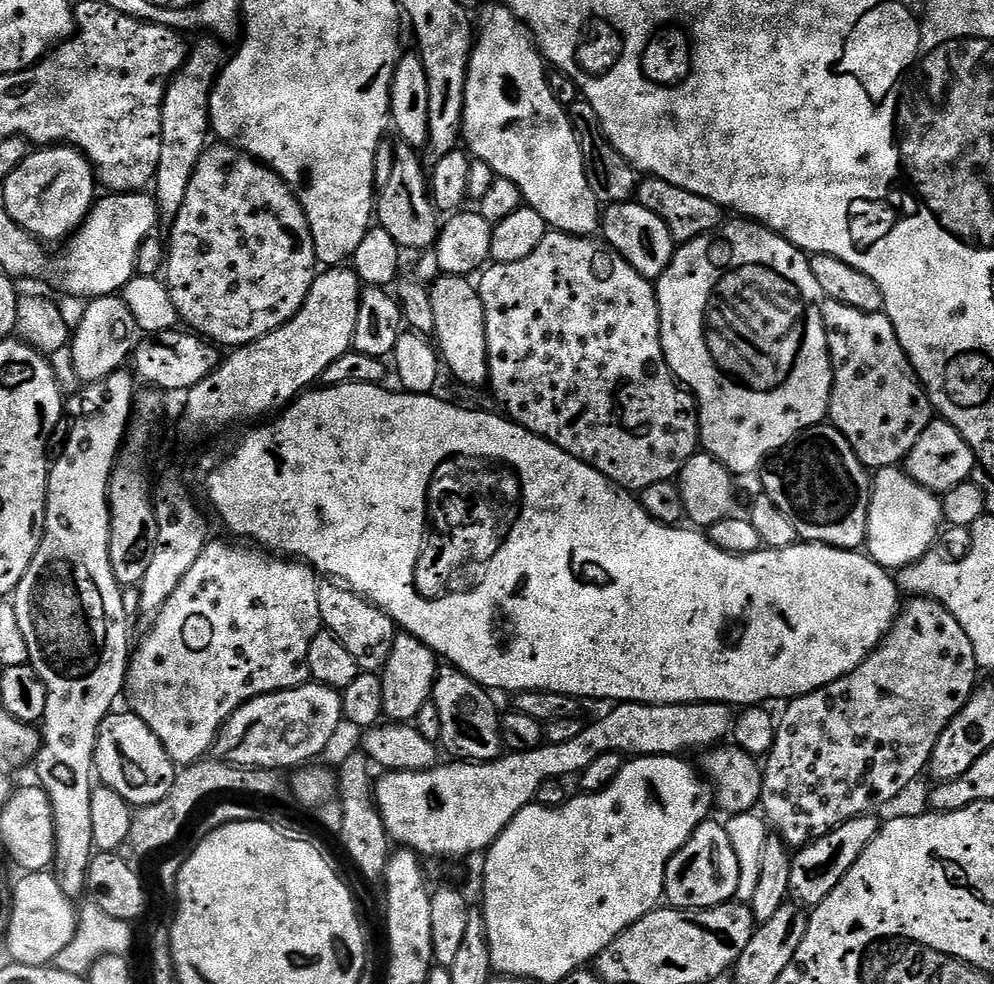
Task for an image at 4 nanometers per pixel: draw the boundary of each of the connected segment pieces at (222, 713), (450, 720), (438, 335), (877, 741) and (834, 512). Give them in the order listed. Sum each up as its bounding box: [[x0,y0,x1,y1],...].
[[127,539,322,766],[430,666,505,762],[430,275,489,388],[759,596,978,850],[758,423,872,550]]

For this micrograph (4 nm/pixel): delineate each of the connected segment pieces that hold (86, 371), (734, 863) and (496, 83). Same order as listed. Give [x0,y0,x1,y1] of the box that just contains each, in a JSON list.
[[70,295,138,384],[663,818,738,910],[462,4,602,237]]

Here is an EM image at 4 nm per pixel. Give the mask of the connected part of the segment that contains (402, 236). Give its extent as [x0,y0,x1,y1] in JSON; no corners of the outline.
[374,142,441,252]

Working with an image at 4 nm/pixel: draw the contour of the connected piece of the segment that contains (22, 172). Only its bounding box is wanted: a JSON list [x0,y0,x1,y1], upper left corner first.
[2,146,98,242]

